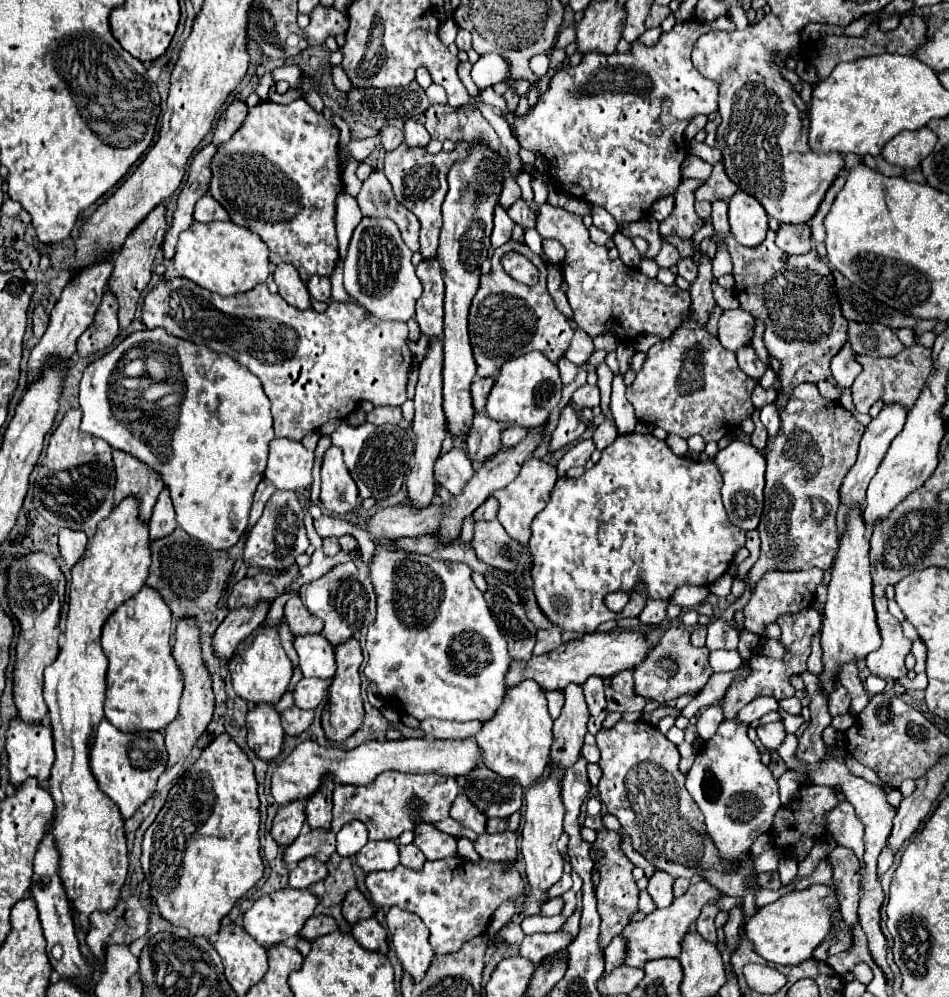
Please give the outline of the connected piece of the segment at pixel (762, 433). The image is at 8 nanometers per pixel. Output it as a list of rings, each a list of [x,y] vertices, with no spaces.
[[[756,409],[756,413],[752,415],[752,421],[756,425],[756,429],[752,433],[752,445],[758,451],[764,451],[766,449],[766,441],[768,441],[768,433],[766,433],[766,427],[762,425],[762,421],[760,421],[760,409]]]

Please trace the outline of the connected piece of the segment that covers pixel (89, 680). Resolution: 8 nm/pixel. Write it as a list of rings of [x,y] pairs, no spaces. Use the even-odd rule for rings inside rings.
[[[136,497],[122,499],[112,513],[100,521],[96,535],[86,545],[82,561],[72,567],[64,645],[60,647],[58,659],[44,671],[44,701],[50,711],[56,749],[56,761],[50,775],[50,795],[56,803],[56,821],[54,825],[50,823],[34,857],[30,893],[38,905],[50,963],[60,977],[80,977],[88,973],[88,965],[84,965],[82,957],[88,917],[92,911],[104,911],[116,905],[118,893],[128,875],[124,819],[116,809],[116,803],[104,797],[96,785],[88,765],[88,745],[96,725],[104,717],[102,707],[106,699],[108,657],[100,645],[102,625],[106,617],[120,607],[120,603],[144,587],[152,563],[148,521],[140,519],[138,509],[140,501]]]

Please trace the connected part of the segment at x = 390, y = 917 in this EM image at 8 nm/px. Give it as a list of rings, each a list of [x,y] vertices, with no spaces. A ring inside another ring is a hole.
[[[390,909],[386,913],[386,923],[404,971],[410,973],[414,981],[422,981],[434,959],[426,925],[420,917],[414,913],[404,913],[402,909]]]

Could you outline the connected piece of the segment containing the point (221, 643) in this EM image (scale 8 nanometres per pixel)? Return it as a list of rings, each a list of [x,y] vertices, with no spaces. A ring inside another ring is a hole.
[[[260,605],[260,609],[236,609],[236,613],[228,613],[212,637],[214,655],[230,661],[248,633],[254,633],[256,627],[262,625],[268,607],[270,605]]]

